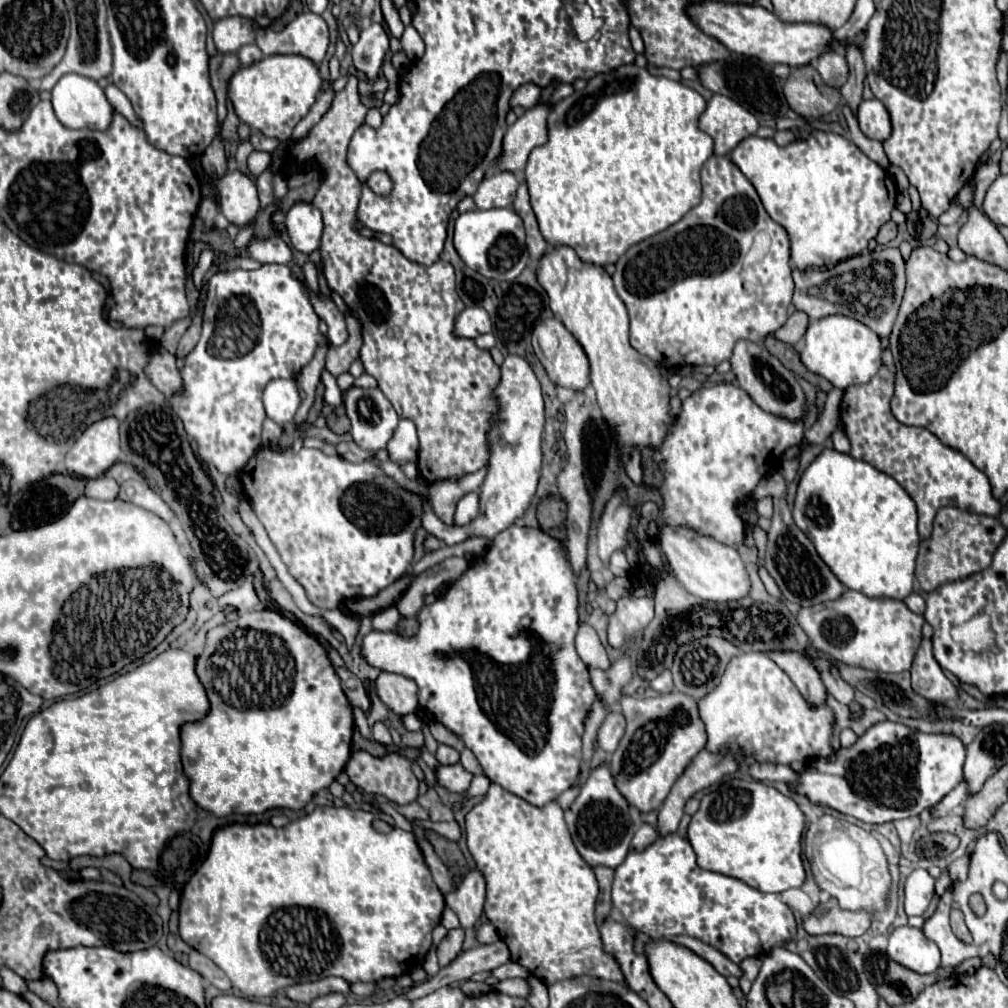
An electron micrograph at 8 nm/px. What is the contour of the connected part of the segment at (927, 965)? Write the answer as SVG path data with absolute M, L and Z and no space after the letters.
M897 927L889 933L887 955L915 973L935 973L941 961L939 947L923 937L921 929Z

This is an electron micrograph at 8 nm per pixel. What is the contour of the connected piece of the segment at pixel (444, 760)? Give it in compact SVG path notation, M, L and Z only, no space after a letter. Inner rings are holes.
M439 745L435 757L437 757L437 761L441 765L453 765L453 763L459 761L459 753L453 747L449 747L449 745Z

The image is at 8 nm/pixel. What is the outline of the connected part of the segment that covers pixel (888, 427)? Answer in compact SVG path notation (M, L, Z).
M881 365L869 383L851 385L845 389L841 401L841 421L851 441L851 455L885 471L905 487L917 505L921 539L931 535L931 521L945 505L955 503L963 509L971 509L973 513L997 517L1001 503L993 497L987 477L967 457L943 445L931 431L903 425L893 417L889 409L889 401L893 397L893 379L891 369Z

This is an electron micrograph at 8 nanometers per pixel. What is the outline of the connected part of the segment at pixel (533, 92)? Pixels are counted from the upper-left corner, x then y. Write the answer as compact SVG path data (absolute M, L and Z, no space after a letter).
M525 83L525 85L521 85L521 87L513 93L511 105L513 105L513 107L521 105L521 107L529 109L529 107L533 107L533 105L539 101L539 95L541 95L541 89L539 89L535 83Z

